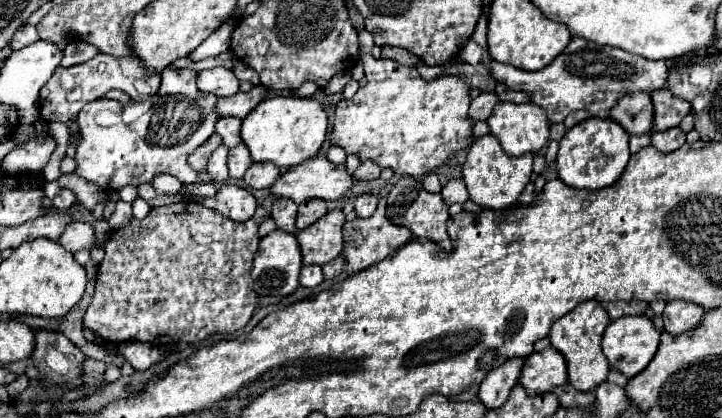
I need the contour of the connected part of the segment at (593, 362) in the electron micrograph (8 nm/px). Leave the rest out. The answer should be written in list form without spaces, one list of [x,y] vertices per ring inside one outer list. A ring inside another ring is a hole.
[[[585,301],[585,303],[577,305],[577,309],[569,311],[565,317],[561,317],[553,323],[549,339],[551,339],[551,345],[559,353],[563,353],[563,357],[567,361],[567,377],[575,389],[593,391],[597,385],[601,385],[607,379],[609,361],[601,351],[601,337],[603,337],[605,327],[609,325],[609,321],[611,319],[605,313],[605,309],[601,307],[601,303]]]

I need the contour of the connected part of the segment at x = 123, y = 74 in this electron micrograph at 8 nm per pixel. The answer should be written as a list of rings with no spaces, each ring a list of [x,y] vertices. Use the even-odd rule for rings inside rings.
[[[97,55],[81,65],[73,65],[73,67],[57,67],[57,71],[53,73],[53,77],[47,81],[47,85],[41,89],[41,97],[39,97],[39,111],[45,123],[51,121],[61,121],[67,123],[69,119],[77,117],[79,109],[83,105],[87,105],[89,101],[101,99],[107,91],[111,89],[121,89],[127,95],[135,95],[135,101],[145,101],[149,95],[155,95],[159,89],[161,77],[151,73],[149,69],[145,69],[143,61],[135,55],[129,57],[109,57],[109,55]],[[141,85],[149,85],[149,89],[145,91],[139,89]]]

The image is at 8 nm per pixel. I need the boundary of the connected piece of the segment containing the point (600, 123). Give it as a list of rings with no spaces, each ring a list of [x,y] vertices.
[[[589,117],[569,129],[559,141],[557,173],[573,189],[597,191],[613,185],[629,161],[629,133],[613,119]]]

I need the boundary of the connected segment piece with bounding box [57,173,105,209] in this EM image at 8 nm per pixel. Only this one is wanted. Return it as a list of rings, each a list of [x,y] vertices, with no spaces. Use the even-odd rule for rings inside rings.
[[[63,173],[63,175],[57,179],[57,183],[59,183],[61,187],[69,187],[69,189],[77,195],[77,201],[79,201],[81,205],[85,205],[87,209],[93,209],[93,207],[105,197],[105,191],[103,191],[99,185],[89,183],[89,181],[85,181],[83,177],[77,177],[77,175]]]

